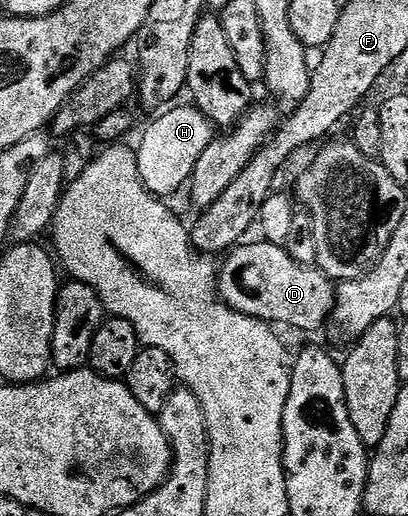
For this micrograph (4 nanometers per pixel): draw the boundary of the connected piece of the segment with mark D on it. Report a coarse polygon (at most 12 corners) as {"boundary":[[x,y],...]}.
{"boundary":[[241,243],[223,257],[225,304],[316,332],[337,285],[287,247]]}

